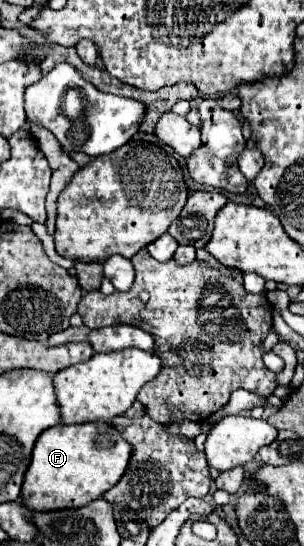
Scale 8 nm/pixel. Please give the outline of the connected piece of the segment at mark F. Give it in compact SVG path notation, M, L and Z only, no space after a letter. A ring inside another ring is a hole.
M107 422L53 426L37 438L31 464L23 480L21 500L33 512L81 508L101 498L121 480L129 458L131 446L121 432Z

